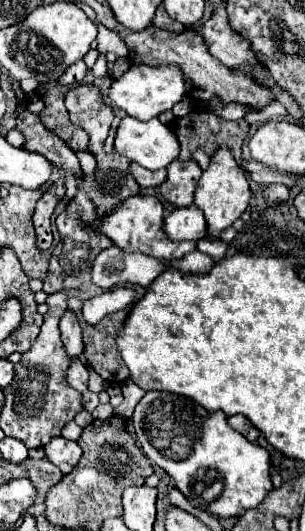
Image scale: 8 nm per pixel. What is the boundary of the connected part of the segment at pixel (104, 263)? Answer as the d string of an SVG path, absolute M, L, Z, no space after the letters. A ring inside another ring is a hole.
M117 245L103 249L91 267L91 281L101 289L115 289L123 285L149 287L151 281L167 269L155 257L143 253L127 253Z

